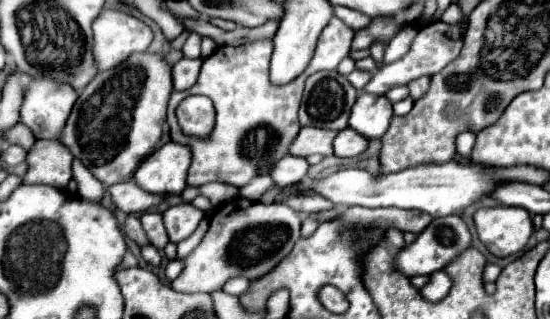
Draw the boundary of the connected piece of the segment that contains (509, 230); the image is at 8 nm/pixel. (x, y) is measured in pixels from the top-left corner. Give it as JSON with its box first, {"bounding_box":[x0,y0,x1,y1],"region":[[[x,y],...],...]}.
{"bounding_box":[475,206,533,258],"region":[[[495,206],[495,208],[479,208],[475,214],[475,228],[479,240],[487,246],[487,250],[499,258],[511,256],[527,244],[533,222],[527,210]]]}

